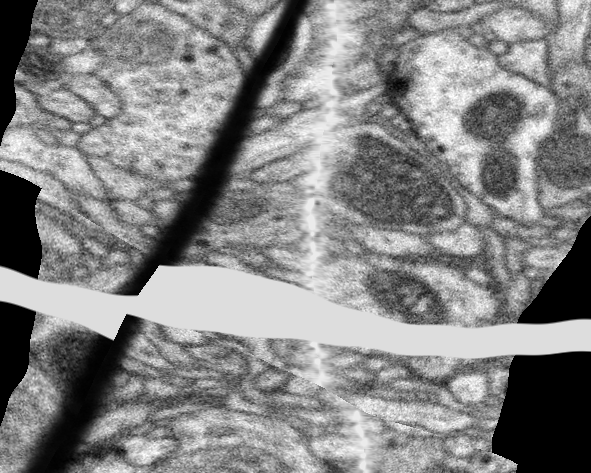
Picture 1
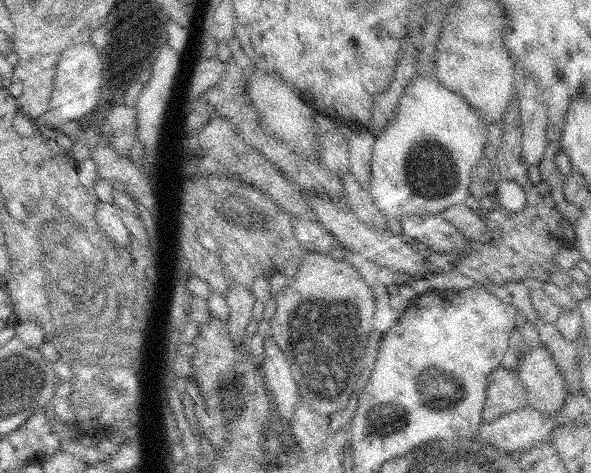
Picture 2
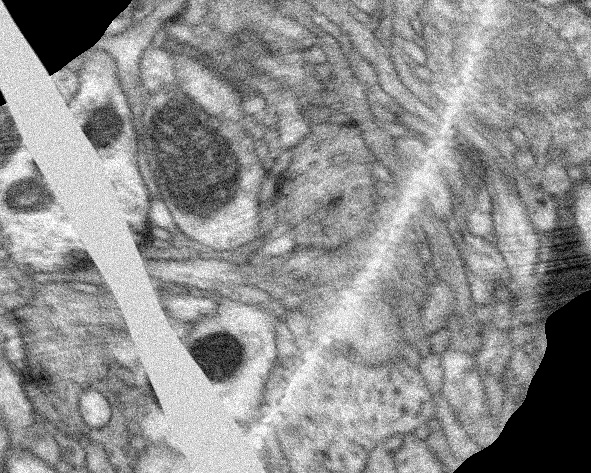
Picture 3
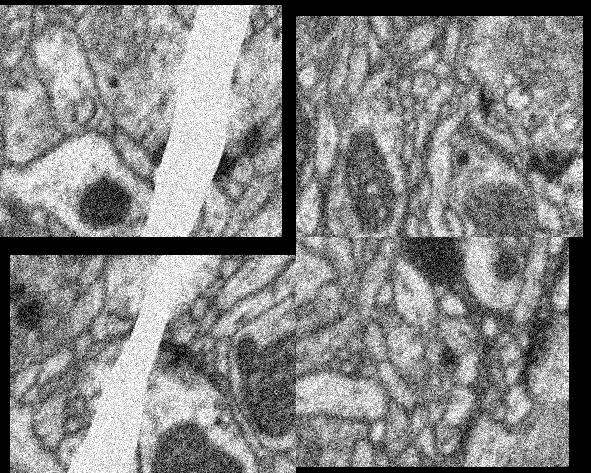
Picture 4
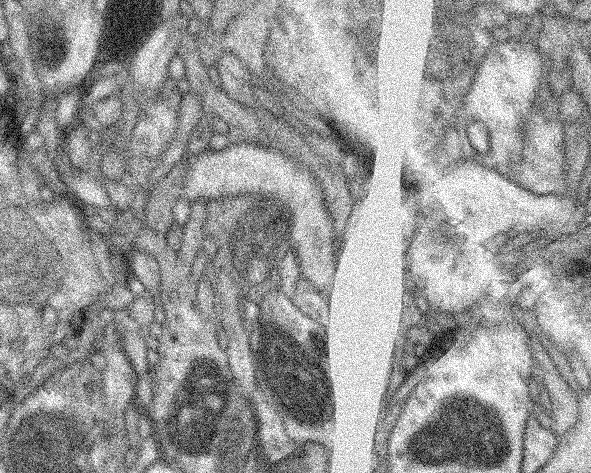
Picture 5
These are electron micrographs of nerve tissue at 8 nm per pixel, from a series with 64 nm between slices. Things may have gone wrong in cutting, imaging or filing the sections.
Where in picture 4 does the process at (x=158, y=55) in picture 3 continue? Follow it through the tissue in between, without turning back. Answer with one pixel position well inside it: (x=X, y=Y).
(x=309, y=220)

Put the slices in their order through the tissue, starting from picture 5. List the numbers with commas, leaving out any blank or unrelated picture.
5, 4, 1, 2, 3

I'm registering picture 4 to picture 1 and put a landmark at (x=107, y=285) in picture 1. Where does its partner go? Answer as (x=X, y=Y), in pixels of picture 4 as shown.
(x=393, y=248)

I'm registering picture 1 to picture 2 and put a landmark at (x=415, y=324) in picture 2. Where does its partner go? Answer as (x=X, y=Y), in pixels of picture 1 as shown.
(x=418, y=107)

